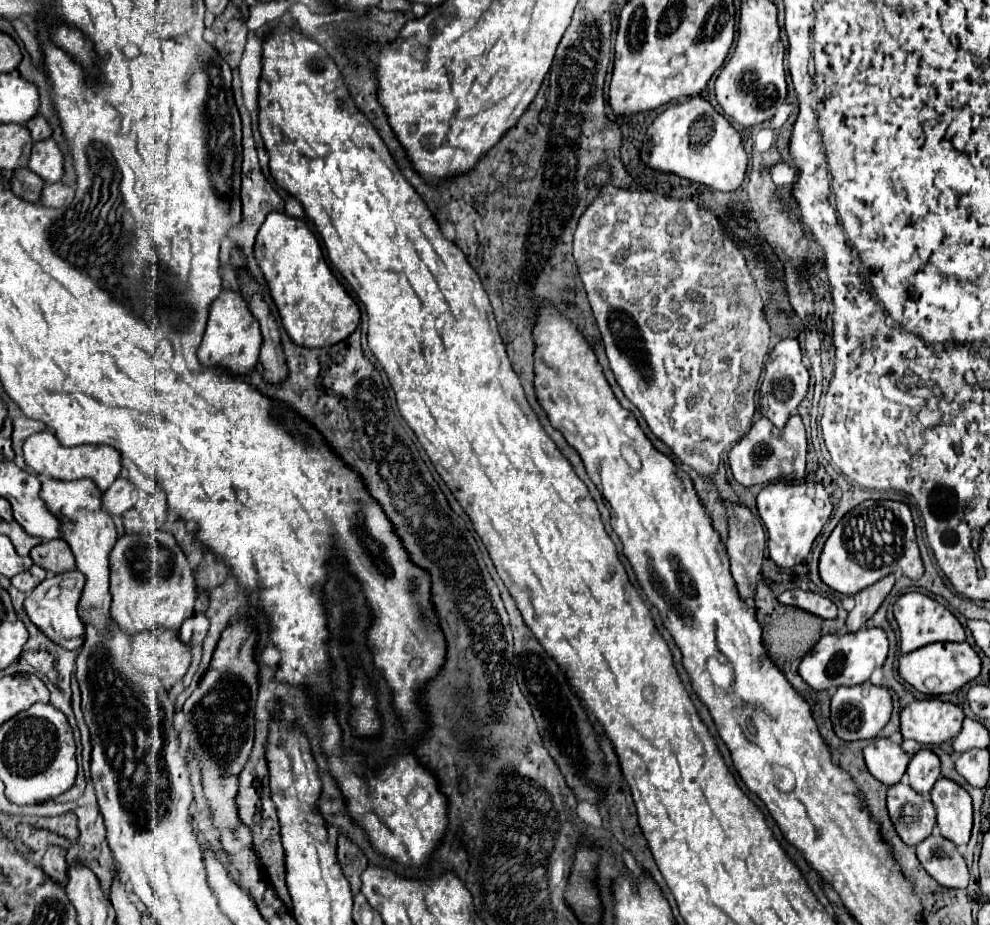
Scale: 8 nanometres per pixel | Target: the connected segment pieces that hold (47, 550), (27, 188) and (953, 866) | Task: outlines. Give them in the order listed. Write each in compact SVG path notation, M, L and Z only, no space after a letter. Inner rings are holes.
M60 538L38 544L36 548L32 548L30 558L34 560L34 564L42 566L52 574L60 574L74 568L74 554L70 546Z
M30 168L14 170L10 182L12 182L12 192L16 192L16 196L20 196L22 200L28 200L28 202L40 200L44 180L38 174L34 174Z
M934 830L924 842L916 848L920 864L926 868L932 878L948 888L966 888L970 874L966 862L958 848L946 840L938 830Z

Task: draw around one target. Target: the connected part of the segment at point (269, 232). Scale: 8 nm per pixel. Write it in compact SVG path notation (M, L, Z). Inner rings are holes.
M270 212L256 236L254 256L262 268L270 296L278 306L282 326L298 346L332 346L346 340L356 330L360 322L358 304L328 268L318 238L304 220L290 218L282 212Z

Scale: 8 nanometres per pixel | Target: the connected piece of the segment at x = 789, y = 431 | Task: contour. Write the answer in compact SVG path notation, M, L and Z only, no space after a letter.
M798 414L788 418L788 424L778 430L768 418L760 418L752 424L750 432L728 452L730 470L738 484L754 486L768 484L780 478L804 478L806 470L806 430Z

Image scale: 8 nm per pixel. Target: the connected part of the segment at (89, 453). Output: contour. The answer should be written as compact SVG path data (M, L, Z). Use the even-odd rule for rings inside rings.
M40 432L30 436L24 442L24 460L26 464L36 472L36 474L48 474L50 478L56 480L80 480L80 478L90 478L100 492L104 492L120 474L120 454L110 448L110 446L74 446L66 448L62 446L54 434L50 432Z

